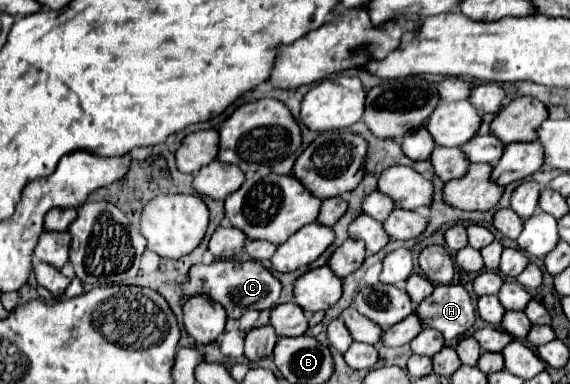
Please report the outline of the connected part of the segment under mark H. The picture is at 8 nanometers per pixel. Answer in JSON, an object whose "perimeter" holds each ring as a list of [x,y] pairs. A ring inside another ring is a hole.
{"perimeter":[[[435,285],[431,297],[417,303],[413,313],[423,317],[425,329],[439,329],[445,341],[463,335],[475,321],[475,307],[463,285]]]}

